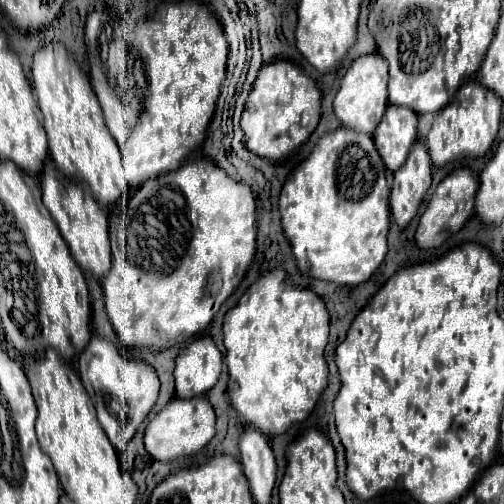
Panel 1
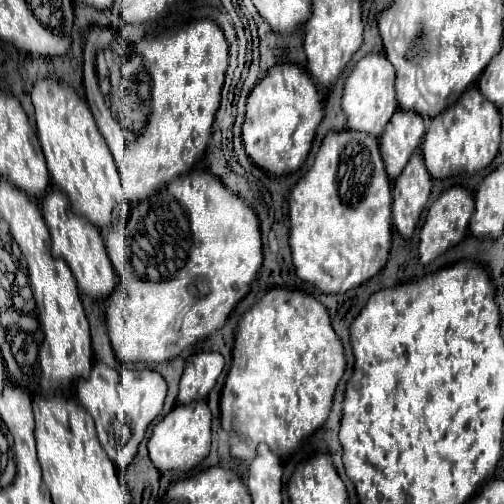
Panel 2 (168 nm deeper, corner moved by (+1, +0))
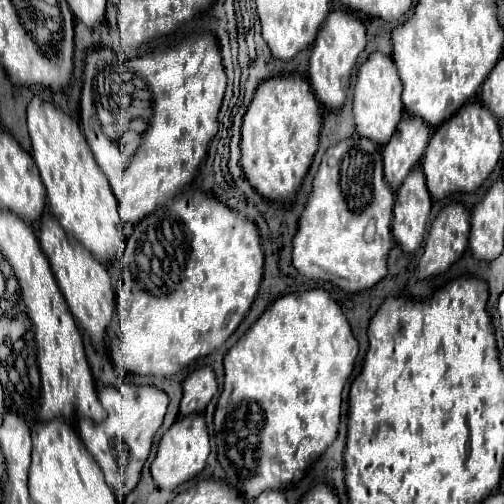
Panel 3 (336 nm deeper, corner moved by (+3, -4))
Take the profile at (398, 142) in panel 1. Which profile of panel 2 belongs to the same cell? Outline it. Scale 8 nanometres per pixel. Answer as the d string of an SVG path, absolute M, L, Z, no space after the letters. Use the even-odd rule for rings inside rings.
M397 110L381 136L381 156L385 160L385 170L391 180L395 180L403 166L409 162L411 154L419 148L425 136L423 118L415 112Z

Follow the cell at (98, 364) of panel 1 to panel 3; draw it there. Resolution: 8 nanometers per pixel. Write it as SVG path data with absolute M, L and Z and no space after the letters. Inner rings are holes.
M103 386L99 390L99 402L107 412L107 418L99 422L89 422L89 418L79 416L79 436L85 442L91 456L101 466L107 484L117 492L119 498L129 494L139 482L141 468L149 456L151 442L159 426L163 424L163 416L167 412L169 398L163 390L155 386L139 386L139 392L121 392L115 386Z

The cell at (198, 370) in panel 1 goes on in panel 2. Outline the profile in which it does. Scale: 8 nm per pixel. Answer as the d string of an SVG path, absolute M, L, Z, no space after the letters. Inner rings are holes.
M199 352L185 364L179 384L179 404L205 400L213 390L223 370L223 356L219 352Z

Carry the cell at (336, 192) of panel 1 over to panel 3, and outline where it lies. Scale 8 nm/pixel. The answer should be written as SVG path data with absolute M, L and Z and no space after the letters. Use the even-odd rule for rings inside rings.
M353 136L353 138L347 138L347 140L341 140L337 142L335 146L331 146L325 154L323 154L323 160L321 160L321 166L313 178L313 190L307 198L307 204L299 216L299 226L297 226L297 234L293 238L293 266L297 268L299 274L303 274L305 278L311 278L311 280L327 280L333 282L337 288L345 290L349 288L349 292L361 292L365 288L371 288L373 284L377 284L385 274L387 274L387 256L389 256L389 250L393 248L393 236L391 236L391 214L393 214L393 190L389 190L385 178L383 178L383 162L381 162L381 152L379 152L379 146L369 140L369 138L361 138L361 136Z

